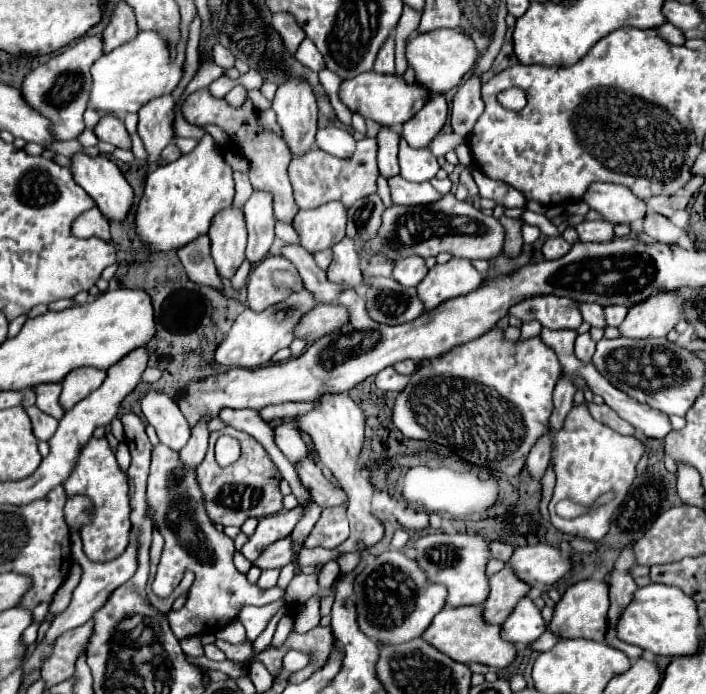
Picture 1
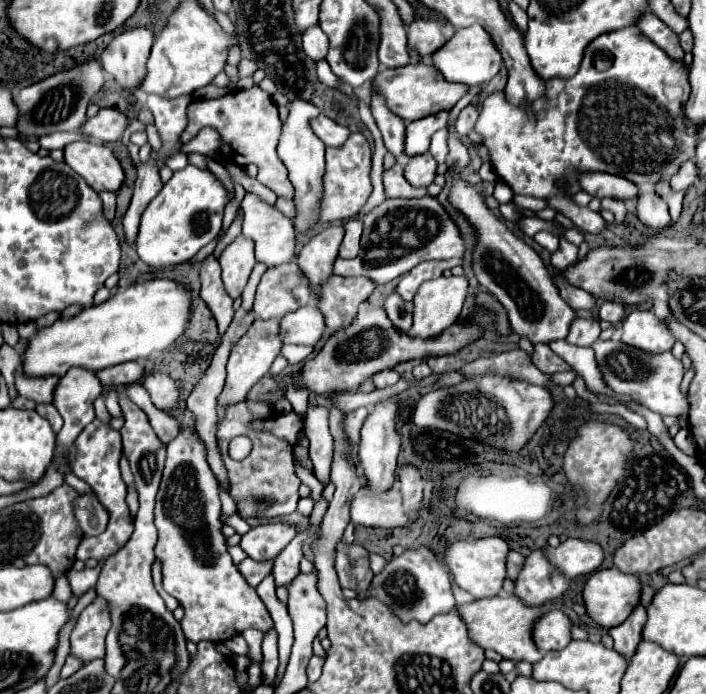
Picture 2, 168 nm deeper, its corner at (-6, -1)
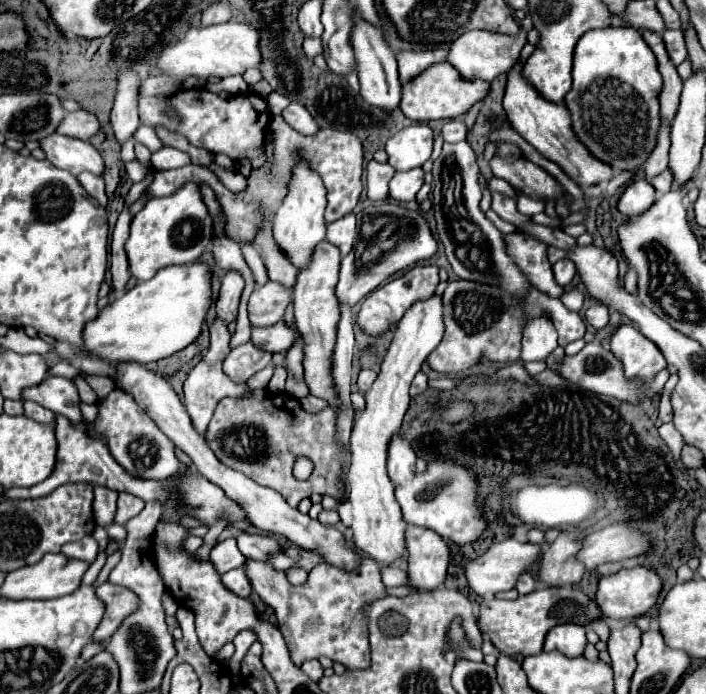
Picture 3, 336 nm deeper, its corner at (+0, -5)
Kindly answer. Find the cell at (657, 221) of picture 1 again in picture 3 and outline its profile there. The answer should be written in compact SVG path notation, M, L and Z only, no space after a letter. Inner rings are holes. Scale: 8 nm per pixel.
M637 177L621 193L621 197L617 201L617 209L627 217L635 217L635 215L641 215L641 211L645 211L645 207L651 207L653 199L655 199L653 185L647 183L643 177Z

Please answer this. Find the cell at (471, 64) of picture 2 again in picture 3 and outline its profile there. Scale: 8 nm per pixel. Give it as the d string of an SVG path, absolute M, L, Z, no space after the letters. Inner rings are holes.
M523 29L517 35L501 35L501 33L491 33L491 31L467 31L457 41L453 41L447 61L453 63L457 71L461 71L461 77L485 79L491 83L497 75L507 73L513 67L513 63L517 63L519 53L525 43L527 43L527 31Z

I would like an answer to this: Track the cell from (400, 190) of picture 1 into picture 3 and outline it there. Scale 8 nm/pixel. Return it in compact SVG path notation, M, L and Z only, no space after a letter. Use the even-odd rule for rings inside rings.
M369 161L367 165L367 197L371 201L383 201L389 197L389 179L395 175L387 163Z

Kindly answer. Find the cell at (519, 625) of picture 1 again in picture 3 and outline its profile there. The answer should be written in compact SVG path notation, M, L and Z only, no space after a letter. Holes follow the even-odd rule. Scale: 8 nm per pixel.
M573 623L555 627L549 631L545 639L545 651L561 651L567 657L581 657L587 645L585 629L577 627Z

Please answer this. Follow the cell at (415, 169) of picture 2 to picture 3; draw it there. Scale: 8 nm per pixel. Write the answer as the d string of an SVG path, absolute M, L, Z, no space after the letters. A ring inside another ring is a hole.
M413 169L405 173L395 173L395 177L389 183L389 197L395 201L415 201L417 191L423 185L423 169Z

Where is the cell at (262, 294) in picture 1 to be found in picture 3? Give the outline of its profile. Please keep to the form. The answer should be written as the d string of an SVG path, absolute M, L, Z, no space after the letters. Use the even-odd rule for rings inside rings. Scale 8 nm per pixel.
M277 281L257 285L249 299L249 321L253 327L269 327L281 321L291 303L291 291Z

